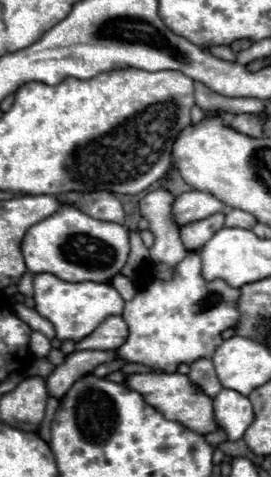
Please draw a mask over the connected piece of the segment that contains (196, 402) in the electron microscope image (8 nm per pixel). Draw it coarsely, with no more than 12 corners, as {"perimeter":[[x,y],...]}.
{"perimeter":[[132,374],[126,384],[168,420],[220,430],[212,398],[184,374]]}

